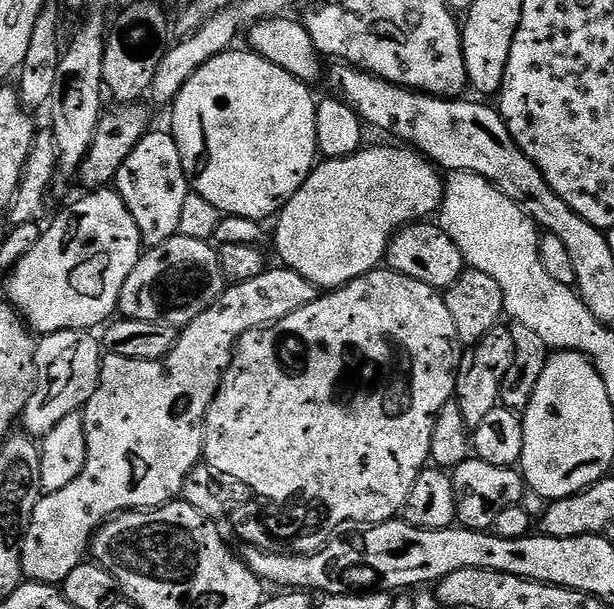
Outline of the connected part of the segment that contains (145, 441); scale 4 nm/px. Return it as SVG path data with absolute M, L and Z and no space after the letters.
M279 268L280 270L265 269L263 274L254 276L245 282L237 282L227 287L228 291L224 295L217 297L206 309L200 313L190 325L183 327L179 331L178 337L173 341L172 349L164 355L163 358L155 358L147 362L146 360L130 360L122 356L114 356L113 354L101 357L100 375L95 375L94 385L91 387L90 393L87 395L86 401L82 407L84 415L84 440L86 442L86 460L82 472L78 472L76 479L70 484L66 484L66 488L62 488L53 494L43 495L39 500L40 503L32 510L32 515L28 518L28 527L24 530L24 535L20 538L20 550L18 546L18 563L19 569L22 571L25 579L42 582L45 584L63 584L66 576L70 576L70 572L76 566L81 565L80 549L85 549L86 543L91 539L97 528L108 521L109 518L131 512L133 510L154 510L157 506L167 506L169 502L177 497L176 494L180 490L180 485L184 480L188 480L192 473L193 466L197 465L202 458L202 445L204 442L204 416L212 398L216 394L218 385L218 374L212 371L212 361L220 354L223 346L231 347L240 335L245 334L248 330L259 330L265 326L271 326L273 322L282 320L286 316L290 316L293 310L302 308L306 304L310 304L318 296L318 287L309 282L305 282L303 278L287 268Z

